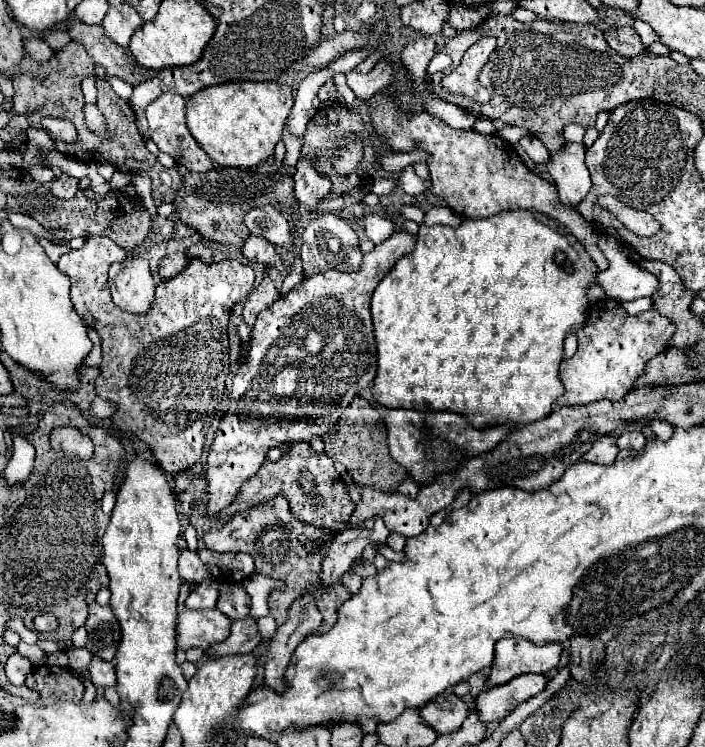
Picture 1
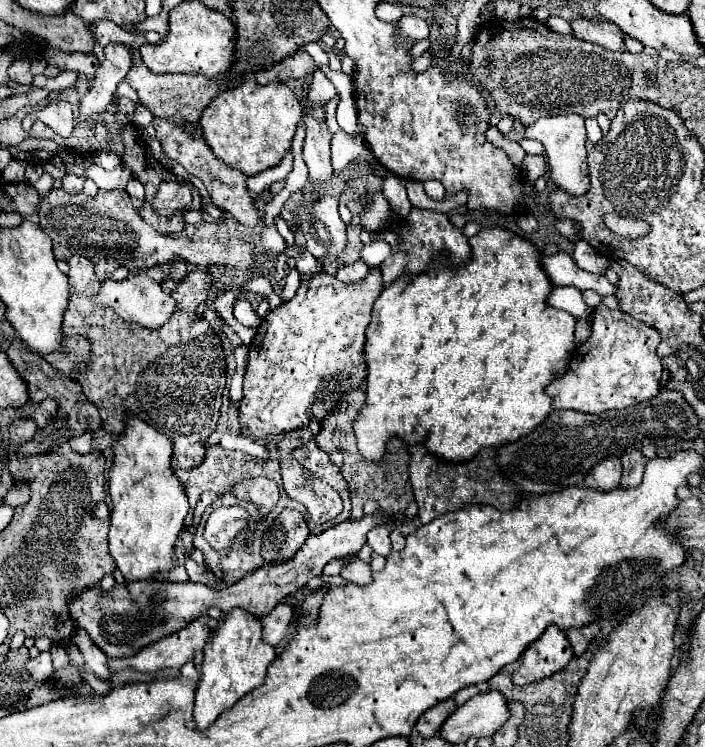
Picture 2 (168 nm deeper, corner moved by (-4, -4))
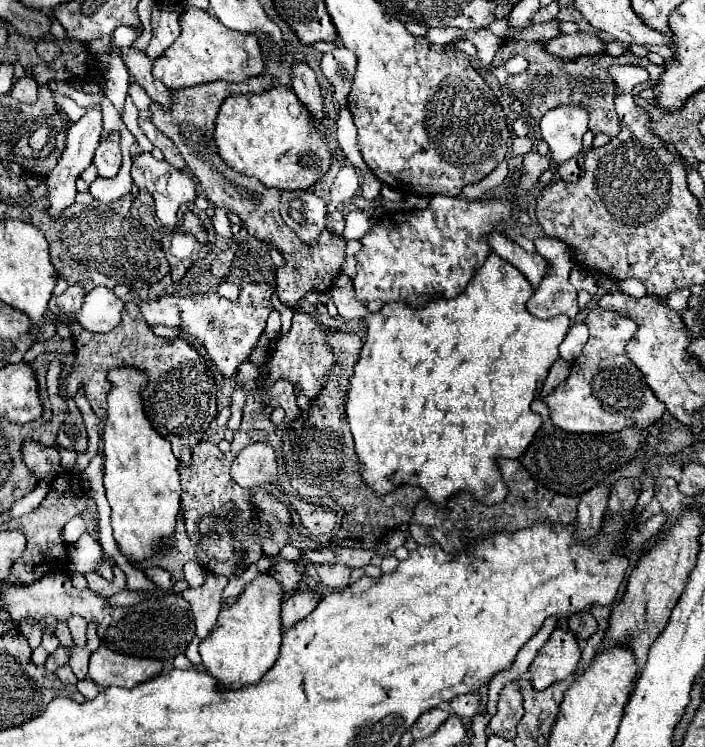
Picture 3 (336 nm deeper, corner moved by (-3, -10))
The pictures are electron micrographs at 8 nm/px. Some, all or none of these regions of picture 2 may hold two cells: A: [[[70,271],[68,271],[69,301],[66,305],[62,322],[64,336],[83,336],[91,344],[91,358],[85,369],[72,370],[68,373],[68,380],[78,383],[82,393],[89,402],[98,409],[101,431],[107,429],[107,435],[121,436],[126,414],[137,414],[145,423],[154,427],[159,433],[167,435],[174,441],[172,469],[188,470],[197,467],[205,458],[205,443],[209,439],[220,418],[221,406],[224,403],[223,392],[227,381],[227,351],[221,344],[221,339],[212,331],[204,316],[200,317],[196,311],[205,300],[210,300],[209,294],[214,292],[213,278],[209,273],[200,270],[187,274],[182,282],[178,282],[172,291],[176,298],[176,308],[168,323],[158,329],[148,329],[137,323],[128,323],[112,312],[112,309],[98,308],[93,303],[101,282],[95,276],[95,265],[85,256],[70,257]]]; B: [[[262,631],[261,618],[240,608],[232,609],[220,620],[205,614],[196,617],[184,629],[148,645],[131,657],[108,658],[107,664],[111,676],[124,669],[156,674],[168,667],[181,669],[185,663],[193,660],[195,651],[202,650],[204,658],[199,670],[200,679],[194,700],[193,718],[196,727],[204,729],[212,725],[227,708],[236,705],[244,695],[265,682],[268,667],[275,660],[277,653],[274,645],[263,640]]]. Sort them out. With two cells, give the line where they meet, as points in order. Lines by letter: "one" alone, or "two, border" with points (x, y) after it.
A: one
B: two, border (218, 620), (210, 635), (202, 649)

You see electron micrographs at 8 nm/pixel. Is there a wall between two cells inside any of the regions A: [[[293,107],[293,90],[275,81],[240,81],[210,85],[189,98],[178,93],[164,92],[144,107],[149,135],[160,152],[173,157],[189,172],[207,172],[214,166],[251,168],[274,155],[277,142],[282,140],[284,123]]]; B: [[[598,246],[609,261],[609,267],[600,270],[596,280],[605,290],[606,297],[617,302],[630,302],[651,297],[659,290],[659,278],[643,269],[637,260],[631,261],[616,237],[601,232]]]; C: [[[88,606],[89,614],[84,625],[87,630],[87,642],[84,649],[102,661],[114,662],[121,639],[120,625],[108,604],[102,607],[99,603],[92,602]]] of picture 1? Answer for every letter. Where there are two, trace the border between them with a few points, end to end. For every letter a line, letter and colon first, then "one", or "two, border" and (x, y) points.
A: two, border (186, 98), (184, 102), (186, 127), (192, 138), (214, 165)
B: one
C: one

